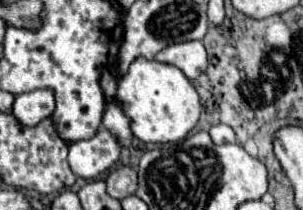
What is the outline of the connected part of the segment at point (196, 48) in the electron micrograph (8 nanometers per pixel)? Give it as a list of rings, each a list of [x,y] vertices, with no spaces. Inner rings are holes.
[[[183,41],[183,43],[173,43],[155,57],[161,63],[171,63],[177,65],[187,79],[197,79],[205,69],[207,69],[207,51],[201,41]]]

